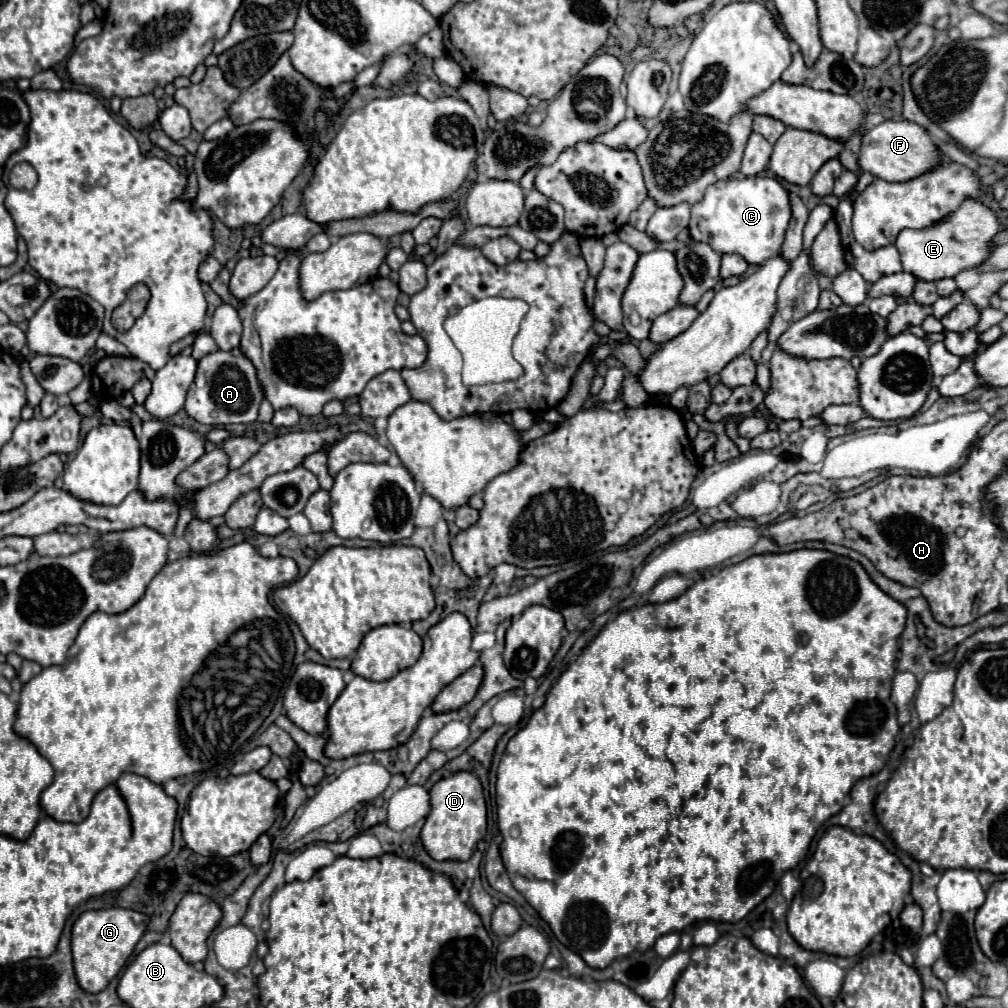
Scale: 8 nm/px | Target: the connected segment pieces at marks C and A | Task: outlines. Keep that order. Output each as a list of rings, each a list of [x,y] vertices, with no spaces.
[[[750,176],[744,180],[720,180],[708,186],[700,204],[692,206],[690,236],[694,242],[706,242],[718,254],[732,252],[740,254],[748,264],[762,264],[782,248],[788,222],[788,190],[776,178]]]
[[[240,348],[234,350],[218,350],[212,356],[204,356],[198,362],[198,370],[196,370],[196,380],[194,386],[188,388],[188,396],[186,396],[186,404],[184,410],[190,418],[194,418],[200,424],[210,424],[210,426],[228,426],[228,424],[254,424],[258,420],[258,408],[264,400],[264,388],[258,380],[256,368],[252,366],[252,362],[242,354]]]

